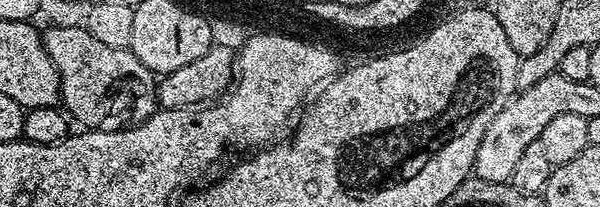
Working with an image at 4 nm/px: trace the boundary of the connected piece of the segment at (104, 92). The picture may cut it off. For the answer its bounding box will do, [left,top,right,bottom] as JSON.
[44,26,159,130]

